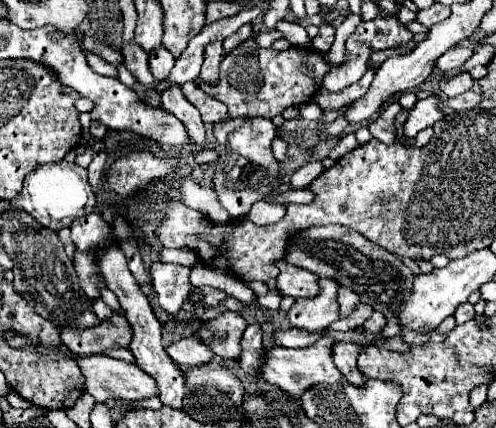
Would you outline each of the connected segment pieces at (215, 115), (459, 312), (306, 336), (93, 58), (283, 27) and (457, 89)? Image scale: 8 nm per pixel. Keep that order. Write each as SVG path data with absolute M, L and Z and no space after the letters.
M184 83L182 91L184 91L184 97L188 97L190 103L200 111L204 123L222 123L222 121L230 119L224 103L206 95L196 83Z
M462 303L460 307L456 307L456 313L454 313L454 317L456 317L456 323L460 325L460 323L466 323L466 321L470 321L470 319L474 319L474 305L472 303Z
M290 327L284 331L276 331L272 335L272 341L274 341L274 345L282 345L282 347L308 347L308 345L316 343L318 337L320 337L320 333L312 335L308 331L300 331L296 327Z
M82 49L82 51L84 51L84 55L86 55L88 65L90 65L96 73L100 73L100 75L108 75L108 77L116 77L116 75L118 75L118 71L116 71L114 67L110 67L102 57L98 57L98 55L94 55L94 53L86 51L86 49Z
M282 21L282 23L276 23L276 29L284 35L284 39L288 43L292 43L293 46L305 47L306 43L310 43L310 37L306 35L304 27L298 25L298 23L288 23L288 21Z
M456 73L448 79L442 79L440 81L440 91L446 95L446 97L456 97L464 91L470 91L474 85L474 79L470 73Z

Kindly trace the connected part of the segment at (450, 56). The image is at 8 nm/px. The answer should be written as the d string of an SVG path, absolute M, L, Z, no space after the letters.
M452 47L448 49L438 61L436 61L436 67L442 69L442 71L452 71L452 69L458 69L462 63L466 63L468 59L472 57L472 49L470 47Z

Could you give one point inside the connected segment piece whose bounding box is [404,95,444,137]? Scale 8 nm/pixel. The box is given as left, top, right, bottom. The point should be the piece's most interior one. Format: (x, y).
(425, 113)

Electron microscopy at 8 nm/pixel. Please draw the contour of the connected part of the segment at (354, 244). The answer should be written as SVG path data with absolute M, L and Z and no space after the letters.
M324 225L302 231L292 241L292 249L286 253L286 261L316 273L318 277L334 279L340 287L348 287L358 293L362 303L384 313L388 319L388 325L382 331L384 337L396 337L400 333L400 303L404 307L412 293L414 273L394 253L382 249L364 235L350 231L348 227Z

